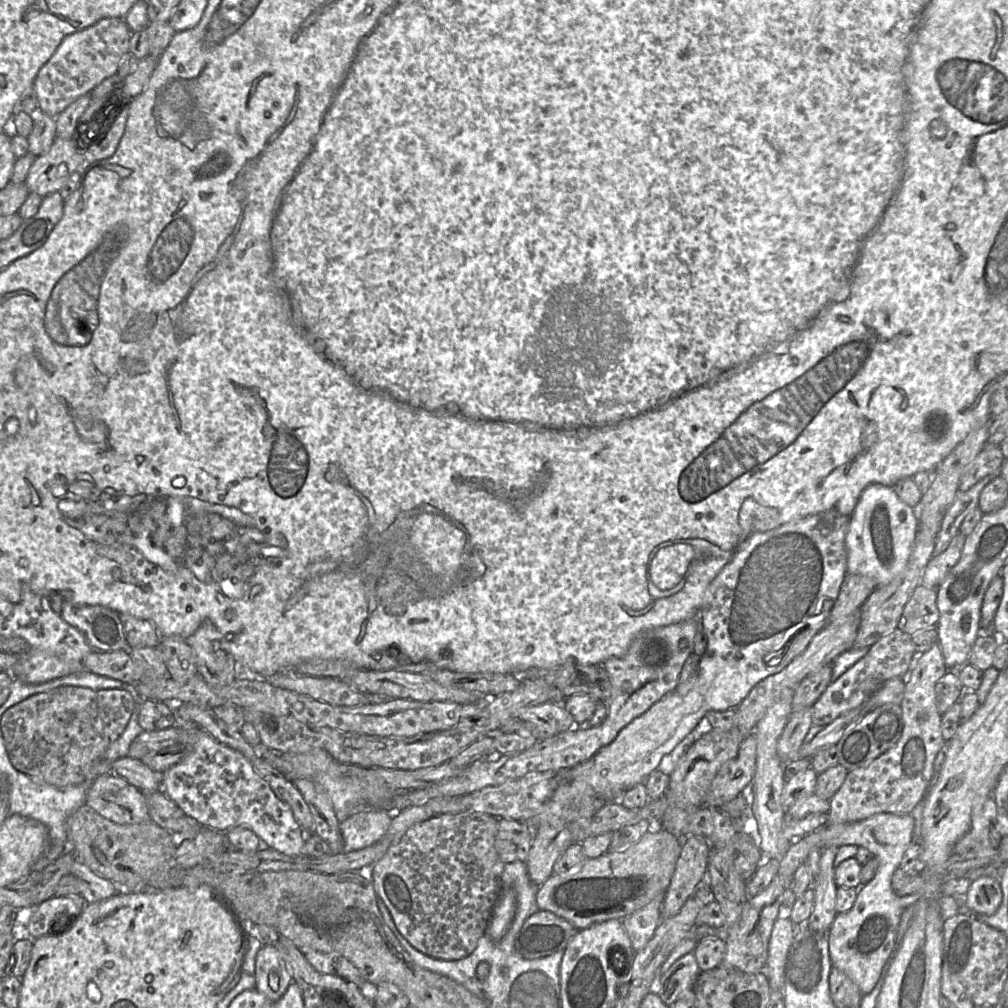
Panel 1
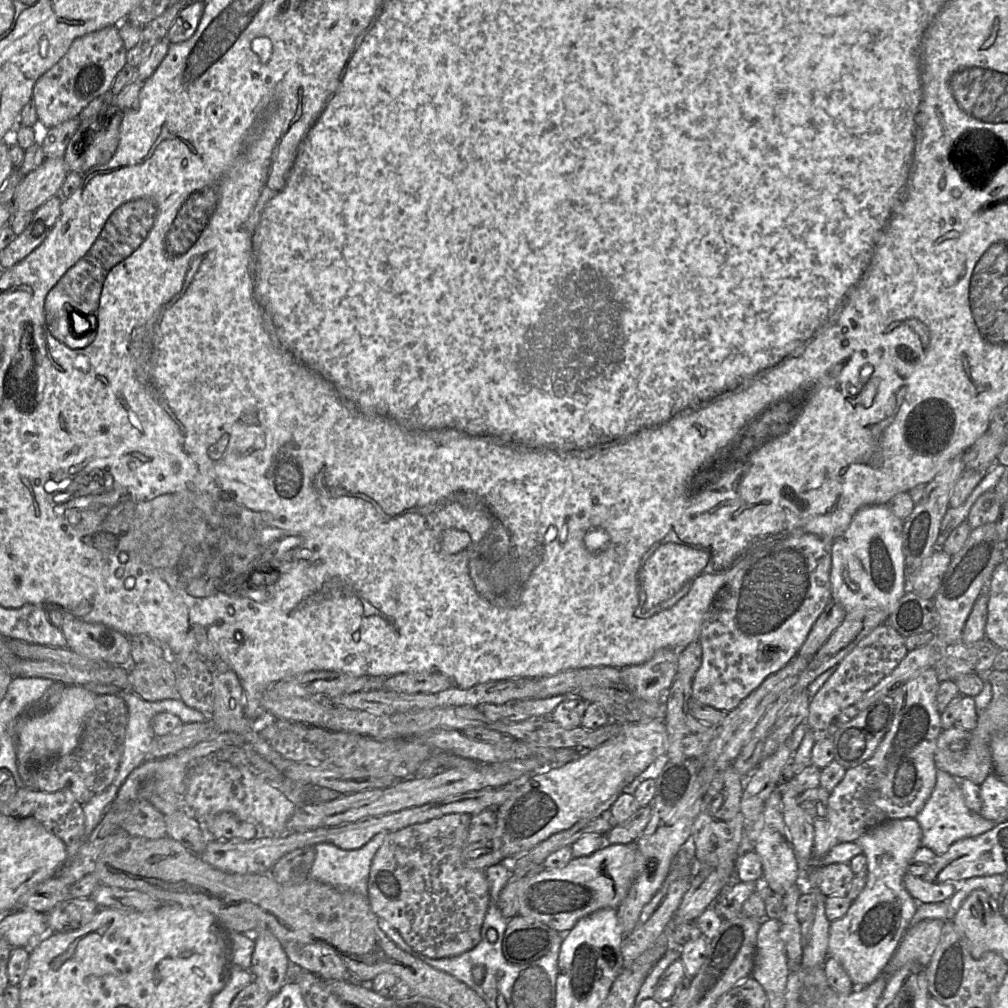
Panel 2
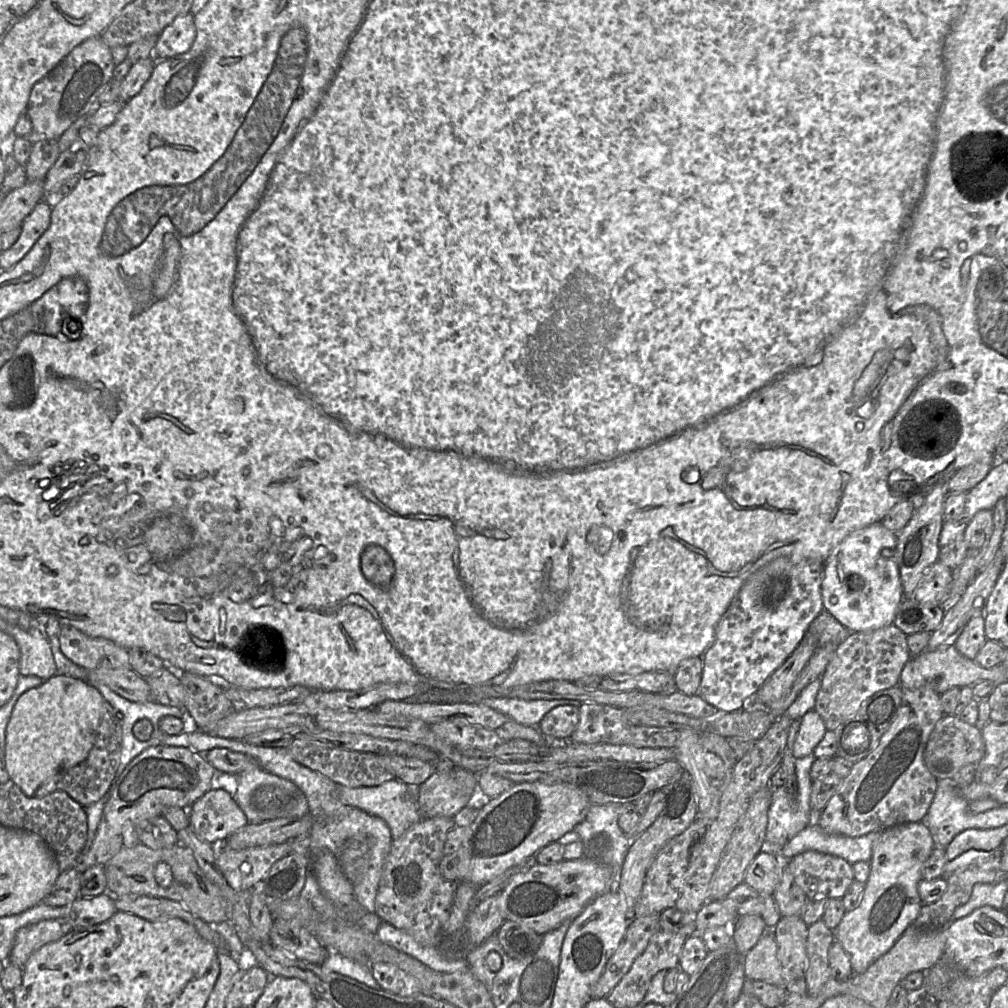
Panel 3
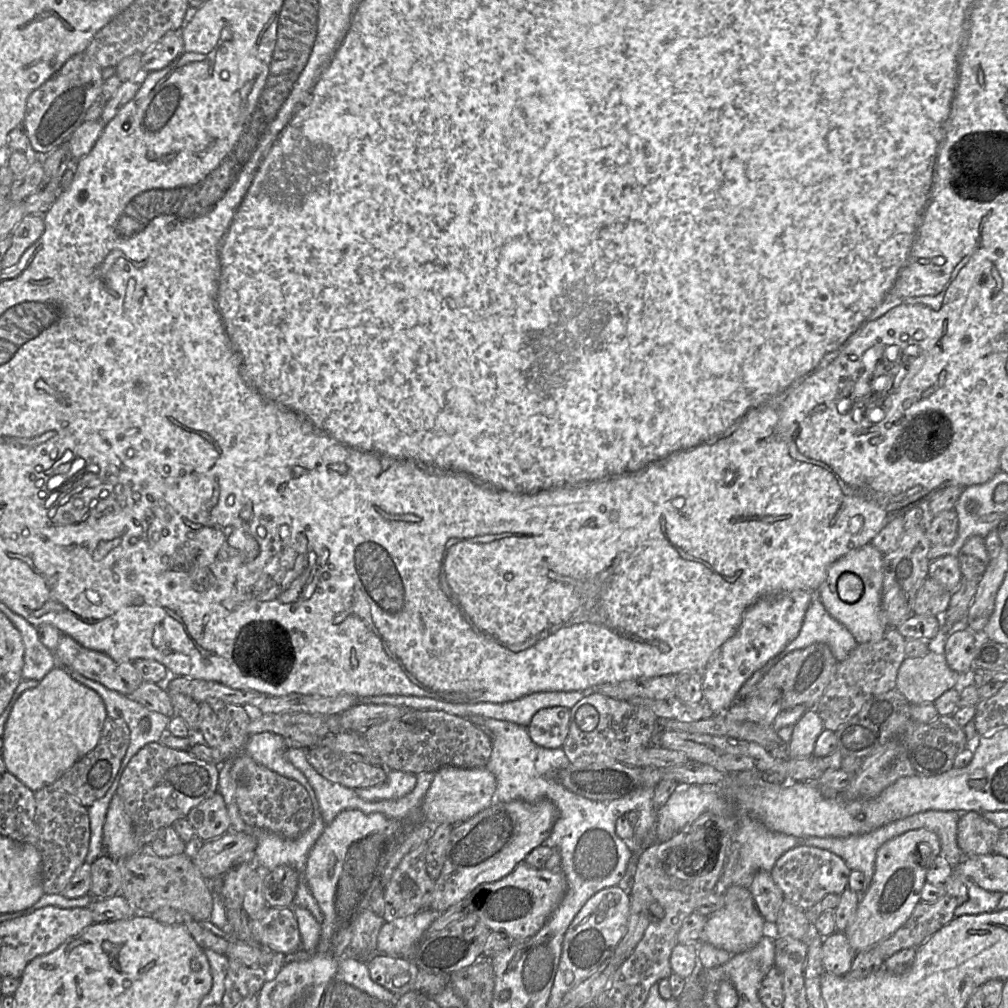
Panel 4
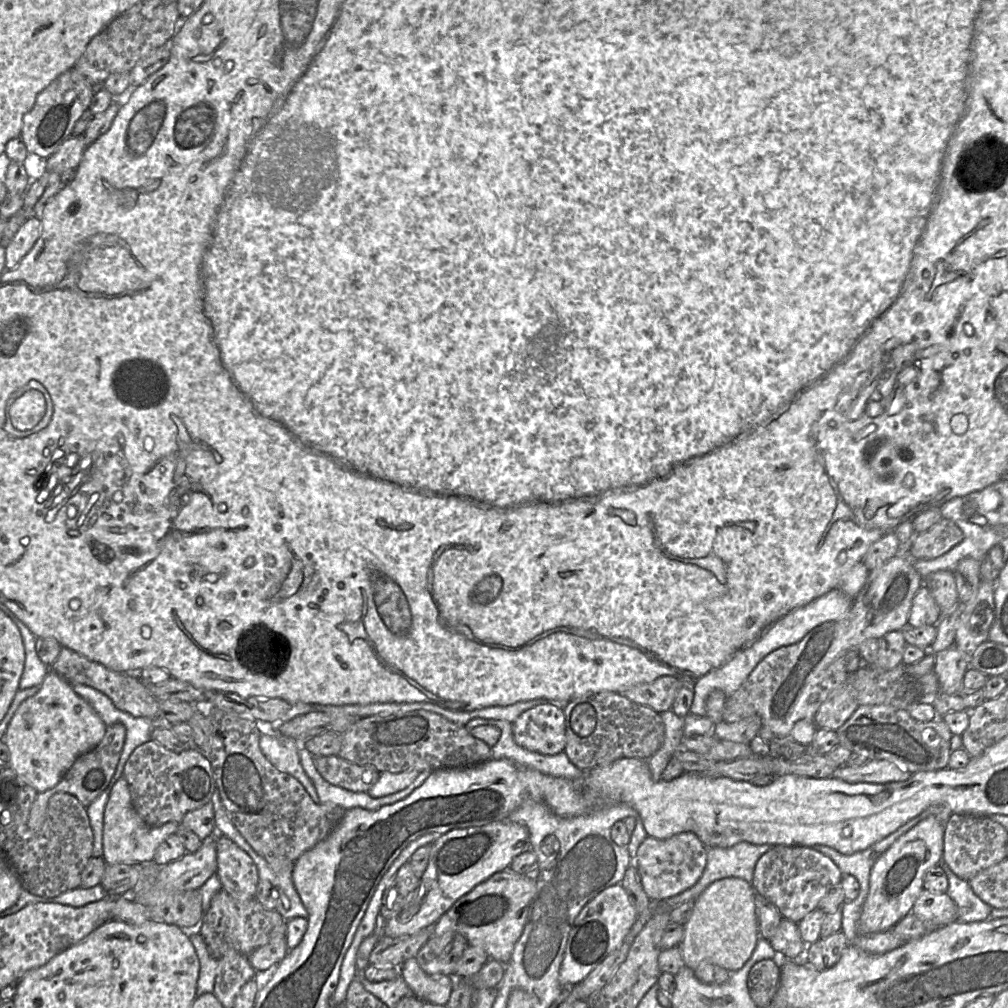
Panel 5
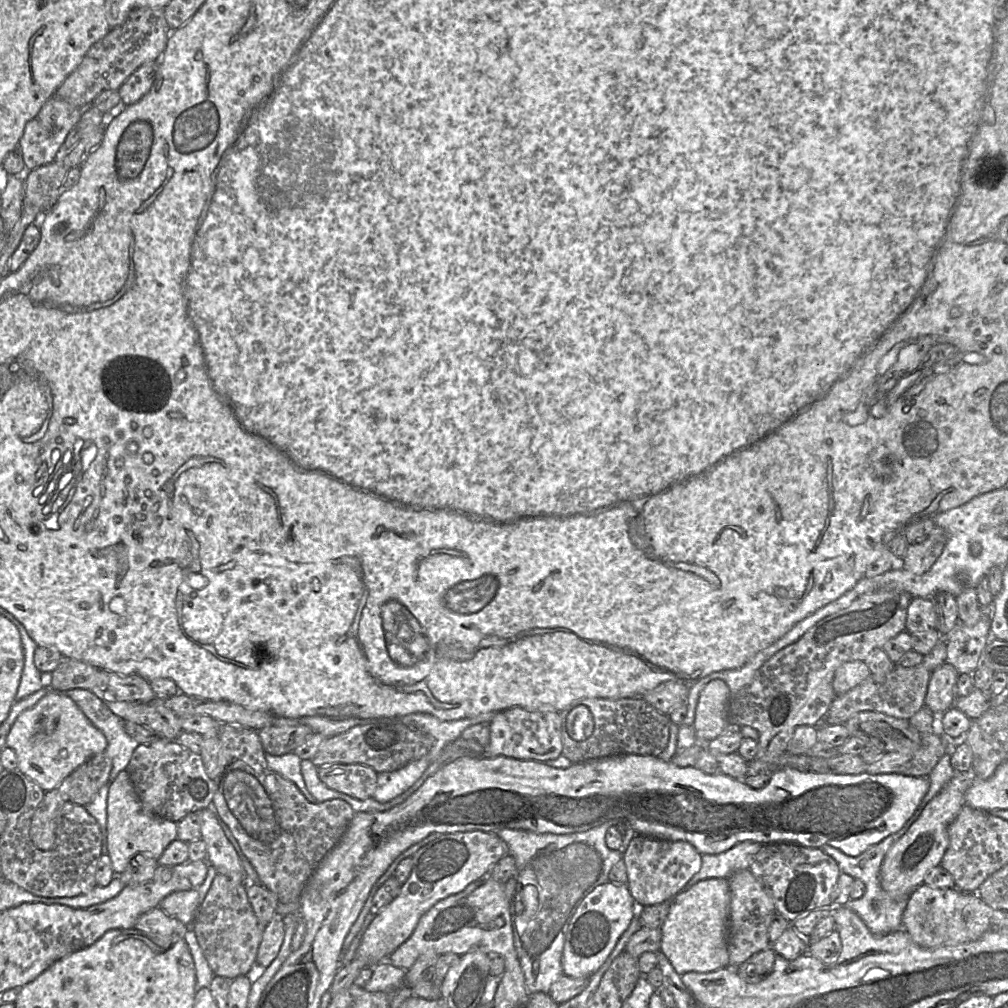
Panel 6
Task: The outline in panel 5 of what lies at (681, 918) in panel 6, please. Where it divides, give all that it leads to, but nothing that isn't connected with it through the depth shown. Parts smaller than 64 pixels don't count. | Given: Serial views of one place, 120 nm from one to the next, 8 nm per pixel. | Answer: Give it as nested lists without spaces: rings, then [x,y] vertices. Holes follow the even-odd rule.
[[[730,877],[710,884],[696,899],[684,924],[684,936],[678,947],[684,965],[695,970],[701,962],[709,962],[734,972],[751,957],[758,940],[759,924],[756,893],[751,883]]]

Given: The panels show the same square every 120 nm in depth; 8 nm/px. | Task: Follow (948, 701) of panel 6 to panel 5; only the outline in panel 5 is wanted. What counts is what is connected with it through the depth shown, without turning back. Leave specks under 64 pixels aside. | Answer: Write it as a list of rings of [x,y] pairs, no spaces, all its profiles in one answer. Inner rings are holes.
[[[954,645],[936,654],[934,672],[938,678],[940,692],[961,693],[970,658]]]

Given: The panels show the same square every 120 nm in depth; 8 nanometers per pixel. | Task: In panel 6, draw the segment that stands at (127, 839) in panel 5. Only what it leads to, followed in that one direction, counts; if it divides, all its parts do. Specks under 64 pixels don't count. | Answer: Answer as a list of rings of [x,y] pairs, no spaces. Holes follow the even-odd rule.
[[[122,770],[109,787],[107,796],[107,849],[115,875],[122,873],[136,854],[149,854],[156,860],[177,839],[177,823],[144,811],[128,771]]]

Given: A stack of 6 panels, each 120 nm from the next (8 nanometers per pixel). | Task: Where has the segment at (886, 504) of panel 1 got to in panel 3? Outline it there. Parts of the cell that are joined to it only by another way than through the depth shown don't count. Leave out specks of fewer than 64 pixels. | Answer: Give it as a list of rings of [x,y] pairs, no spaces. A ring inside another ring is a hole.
[[[876,522],[848,535],[825,560],[821,584],[824,609],[851,633],[873,631],[893,624],[904,598],[896,551],[897,534]],[[850,574],[859,574],[863,578],[864,585],[860,589],[849,589],[846,579]]]

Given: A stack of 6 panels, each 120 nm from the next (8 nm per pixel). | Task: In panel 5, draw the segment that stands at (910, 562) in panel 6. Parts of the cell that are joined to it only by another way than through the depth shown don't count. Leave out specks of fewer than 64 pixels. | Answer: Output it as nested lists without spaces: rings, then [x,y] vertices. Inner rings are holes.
[[[942,518],[927,531],[915,535],[909,553],[915,560],[932,560],[947,553],[963,540],[962,530],[953,521]]]

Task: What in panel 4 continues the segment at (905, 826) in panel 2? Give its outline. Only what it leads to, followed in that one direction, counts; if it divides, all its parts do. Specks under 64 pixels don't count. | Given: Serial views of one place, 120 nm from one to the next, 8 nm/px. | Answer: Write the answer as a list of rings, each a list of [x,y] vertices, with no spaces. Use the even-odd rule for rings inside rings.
[[[925,828],[907,831],[887,841],[878,849],[873,878],[863,894],[860,894],[856,912],[844,931],[855,952],[864,951],[890,937],[908,920],[915,906],[920,902],[920,894],[926,882],[927,870],[940,853],[939,837]]]

